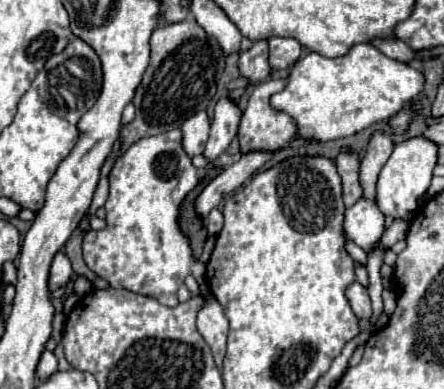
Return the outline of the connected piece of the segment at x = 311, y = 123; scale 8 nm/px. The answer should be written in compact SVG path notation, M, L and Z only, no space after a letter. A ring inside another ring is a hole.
M357 43L347 55L333 59L319 53L301 57L291 67L285 89L271 97L271 107L293 119L297 127L295 137L331 141L359 133L395 115L423 89L423 81L423 75L415 67L389 59L369 43Z

